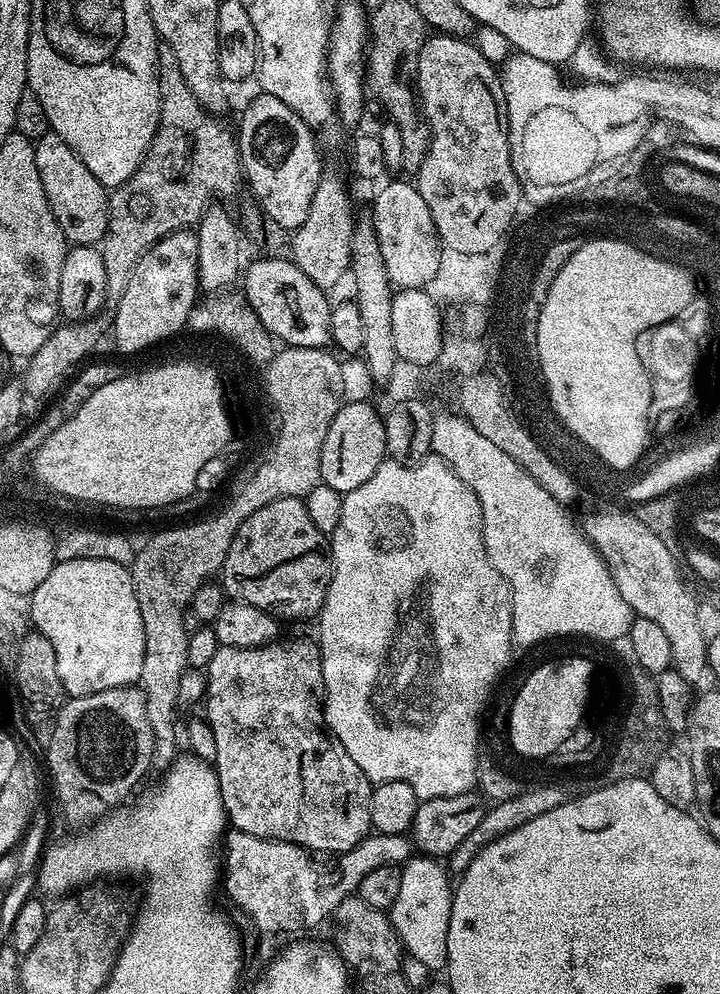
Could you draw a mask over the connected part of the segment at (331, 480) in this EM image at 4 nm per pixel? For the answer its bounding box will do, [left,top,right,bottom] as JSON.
[320,402,386,494]

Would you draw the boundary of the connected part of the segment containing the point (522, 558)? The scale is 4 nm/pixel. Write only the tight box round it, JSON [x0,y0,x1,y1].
[432,416,632,648]

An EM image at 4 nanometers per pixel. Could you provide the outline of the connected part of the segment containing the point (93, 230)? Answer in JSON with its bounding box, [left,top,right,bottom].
[35,130,109,246]

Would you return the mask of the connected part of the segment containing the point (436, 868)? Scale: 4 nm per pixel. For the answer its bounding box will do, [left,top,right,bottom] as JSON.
[390,854,453,974]

